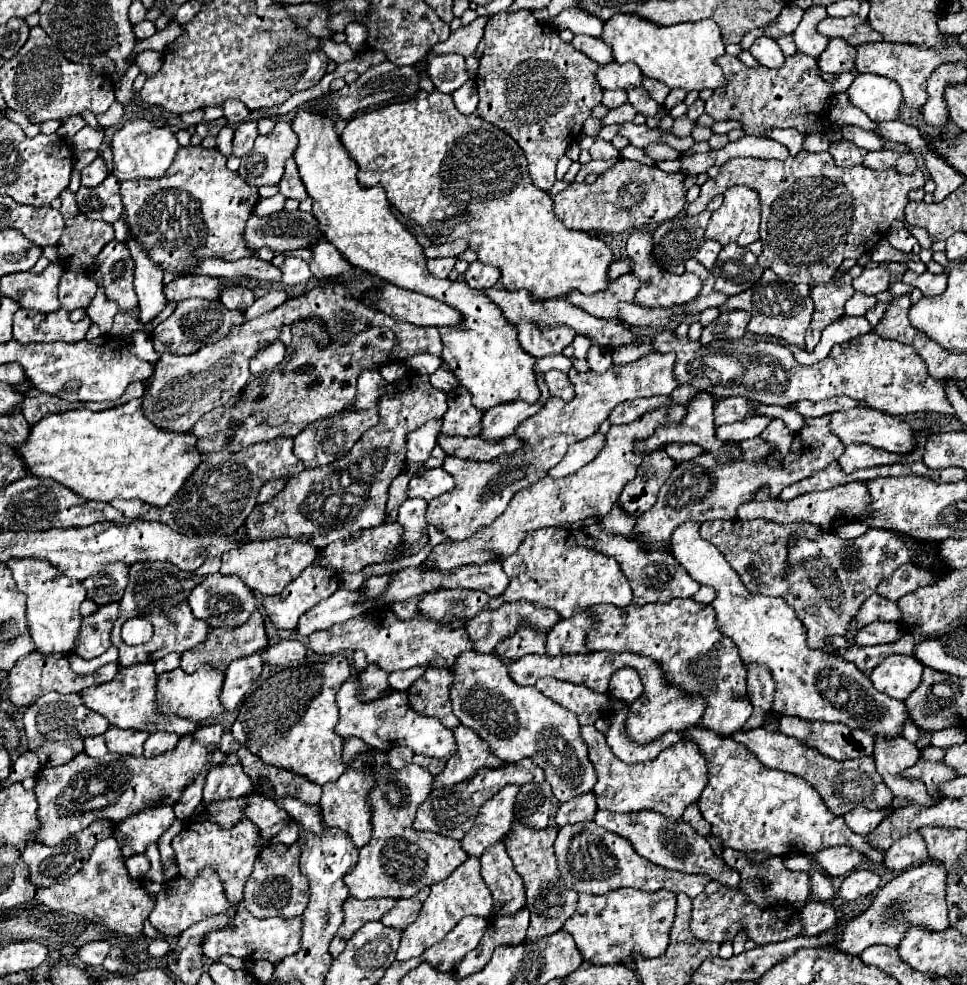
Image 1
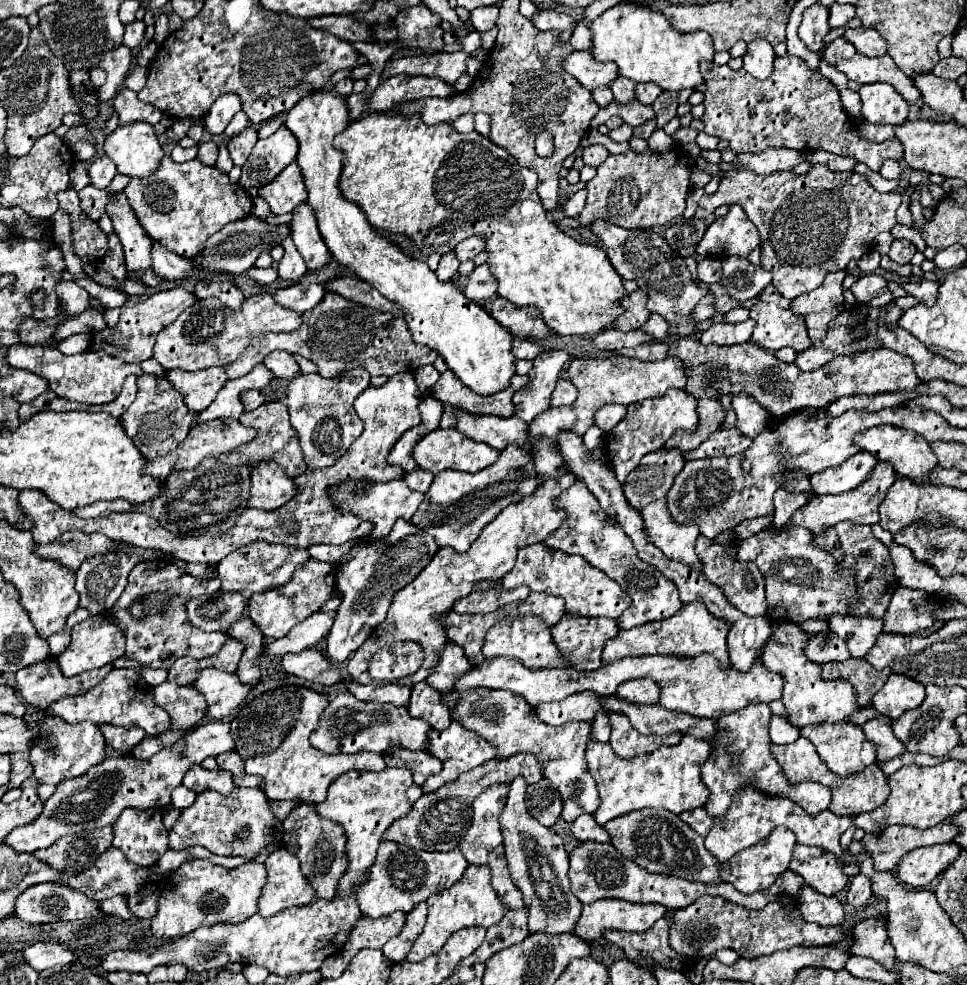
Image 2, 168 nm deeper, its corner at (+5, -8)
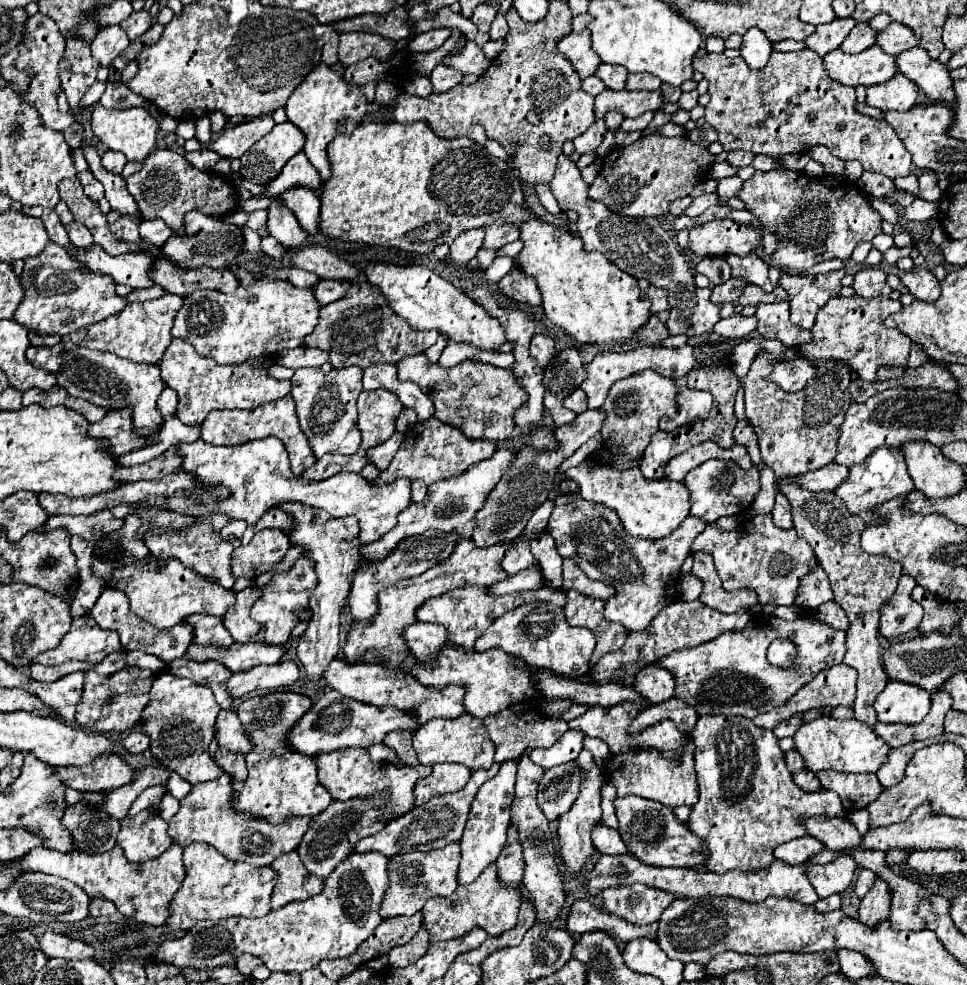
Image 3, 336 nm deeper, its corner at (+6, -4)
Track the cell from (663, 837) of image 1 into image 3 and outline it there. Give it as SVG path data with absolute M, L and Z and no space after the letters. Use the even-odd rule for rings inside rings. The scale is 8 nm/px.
M626 796L616 798L616 818L618 818L618 832L628 844L628 854L636 856L642 864L648 866L672 866L672 868L702 868L704 866L704 844L694 832L688 832L688 826L682 824L672 808L644 800L640 796Z

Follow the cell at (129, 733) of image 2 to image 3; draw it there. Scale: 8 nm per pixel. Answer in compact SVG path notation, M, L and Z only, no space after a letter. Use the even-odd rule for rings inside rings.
M126 666L120 672L110 674L110 676L100 676L92 670L86 672L84 696L76 710L76 722L86 730L100 732L100 734L128 732L128 730L136 728L142 722L142 712L150 700L148 690L150 690L152 682L154 682L154 674L150 670L140 670L140 668L130 668L130 666ZM108 692L116 692L112 702L108 702Z

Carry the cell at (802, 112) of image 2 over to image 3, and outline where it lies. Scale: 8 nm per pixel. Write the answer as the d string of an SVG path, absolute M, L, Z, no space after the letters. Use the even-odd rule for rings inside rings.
M808 48L800 52L772 52L768 64L762 70L752 70L740 56L730 60L724 54L706 54L702 58L696 58L692 64L694 70L702 72L710 84L710 102L706 106L704 120L718 132L718 142L726 152L740 148L752 154L782 156L808 152L812 146L822 144L842 160L860 160L868 172L878 172L888 178L910 174L912 158L908 156L902 140L898 140L890 124L856 112L854 88L836 84L836 80L824 72L824 62L816 52Z

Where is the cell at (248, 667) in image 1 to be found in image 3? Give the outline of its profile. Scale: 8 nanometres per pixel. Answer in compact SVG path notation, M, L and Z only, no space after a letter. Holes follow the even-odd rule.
M246 588L246 590L238 592L236 594L236 604L222 618L224 626L228 628L228 632L232 634L232 638L238 644L248 644L248 642L258 640L260 624L250 618L250 608L258 598L260 598L258 588Z

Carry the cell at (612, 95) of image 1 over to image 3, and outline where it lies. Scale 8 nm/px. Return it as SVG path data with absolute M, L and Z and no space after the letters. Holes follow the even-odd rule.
M590 76L590 78L586 78L586 80L582 82L582 88L584 88L584 92L596 96L596 94L600 94L606 86L604 86L604 82L602 82L598 76Z

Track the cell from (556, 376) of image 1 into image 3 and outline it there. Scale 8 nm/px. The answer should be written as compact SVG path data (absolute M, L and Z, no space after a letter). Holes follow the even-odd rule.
M576 388L572 394L568 394L568 396L564 398L564 408L572 410L572 412L576 412L576 414L584 412L584 410L586 410L586 394L584 394L584 390L582 390L582 388Z

